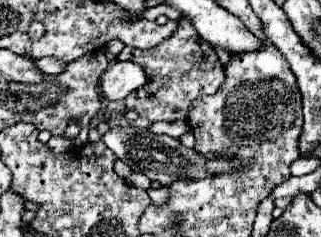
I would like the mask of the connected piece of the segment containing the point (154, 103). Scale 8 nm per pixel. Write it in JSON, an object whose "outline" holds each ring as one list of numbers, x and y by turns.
{"outline":[[180,18,180,26,174,32,174,36,170,36,168,40,164,40,164,44,158,44,152,50,136,50,130,46,124,46,124,50,118,54,118,60,134,60,141,66,146,66,146,74,150,76,152,82,148,82,148,86,138,88,136,92,132,92,132,96,128,96,124,100,124,112,128,110,136,110,138,116,148,118,150,122,176,122,176,120,186,120,188,118,188,108,190,104,200,98,200,96,212,96,216,94,216,90,220,88,220,84,224,82,224,66,220,64,214,48,204,42,196,30,192,28,192,24,184,18]]}

